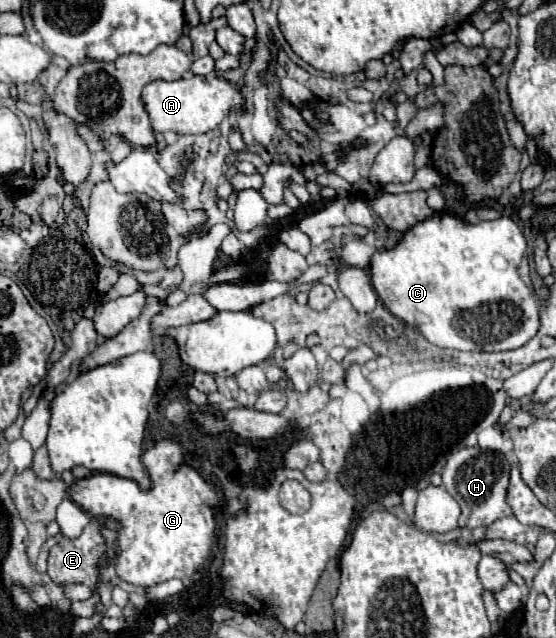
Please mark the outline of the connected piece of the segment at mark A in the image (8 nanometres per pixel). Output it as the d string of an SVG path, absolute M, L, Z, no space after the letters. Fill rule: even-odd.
M215 74L181 78L175 82L151 82L143 90L143 100L155 132L205 134L209 130L215 130L215 126L219 126L231 110L235 110L237 114L245 112L245 98L239 88L225 78L217 78Z

